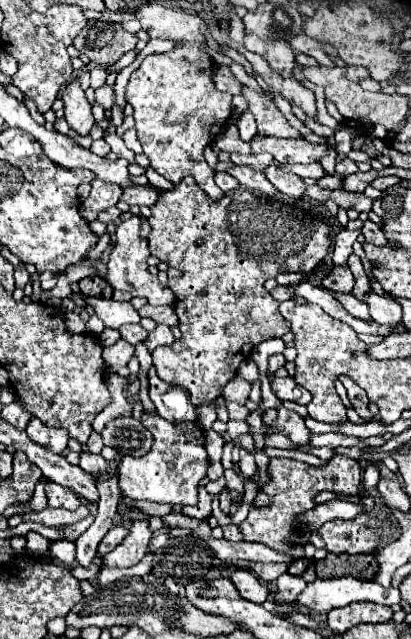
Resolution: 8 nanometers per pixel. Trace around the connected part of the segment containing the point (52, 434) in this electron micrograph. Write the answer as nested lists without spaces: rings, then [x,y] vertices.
[[[32,418],[30,424],[26,426],[26,432],[28,432],[30,440],[34,440],[36,444],[42,444],[44,448],[48,448],[56,454],[66,452],[66,442],[68,442],[66,428],[52,428],[52,426],[46,426],[42,420]]]

